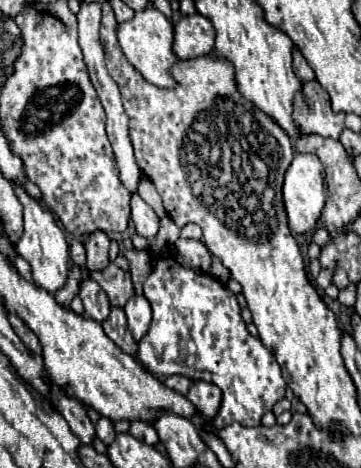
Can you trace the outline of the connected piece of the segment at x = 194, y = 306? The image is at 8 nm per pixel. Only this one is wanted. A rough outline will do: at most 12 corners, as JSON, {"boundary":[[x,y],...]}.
{"boundary":[[156,259],[138,361],[218,385],[210,421],[258,427],[284,397],[236,295]]}

